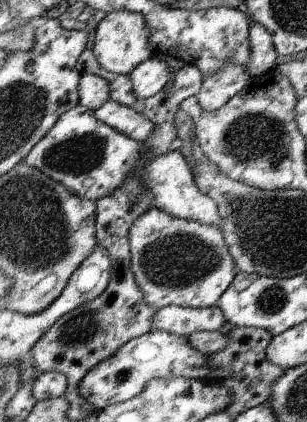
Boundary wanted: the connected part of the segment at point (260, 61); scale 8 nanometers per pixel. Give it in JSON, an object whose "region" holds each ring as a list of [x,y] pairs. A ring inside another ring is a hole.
{"region":[[[262,23],[251,26],[253,58],[251,65],[246,68],[250,78],[260,78],[271,72],[272,67],[276,65],[276,51],[272,45],[272,37],[271,32]]]}

